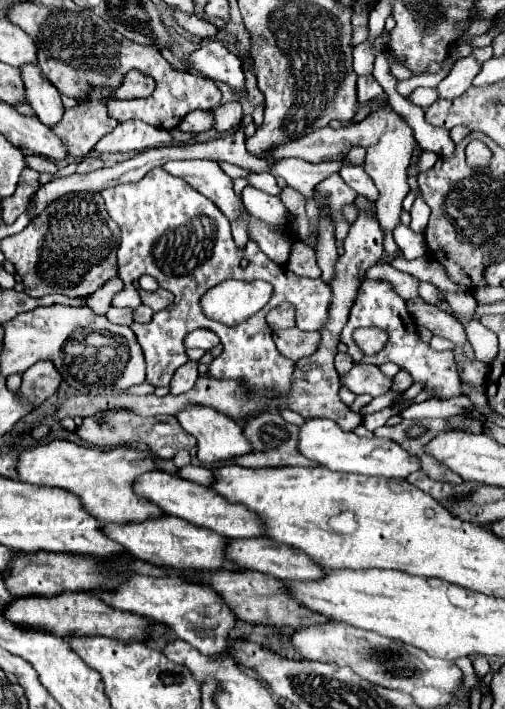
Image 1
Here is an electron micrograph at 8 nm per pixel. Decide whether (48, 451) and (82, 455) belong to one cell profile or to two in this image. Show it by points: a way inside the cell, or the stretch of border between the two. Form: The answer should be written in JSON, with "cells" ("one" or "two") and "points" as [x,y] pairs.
{"cells":"one","points":[[65,452]]}

